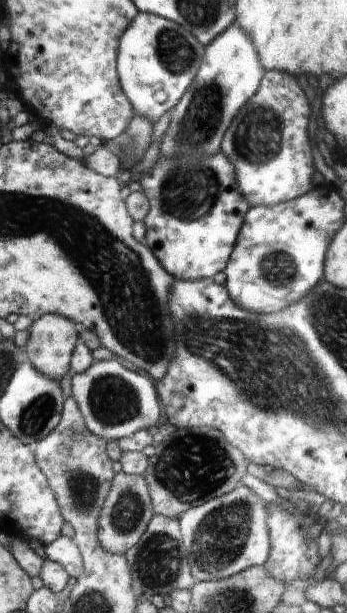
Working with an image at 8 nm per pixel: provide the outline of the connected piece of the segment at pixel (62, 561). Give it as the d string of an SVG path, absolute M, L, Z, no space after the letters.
M59 536L44 546L46 558L59 563L71 577L79 577L83 570L82 556L73 539Z

